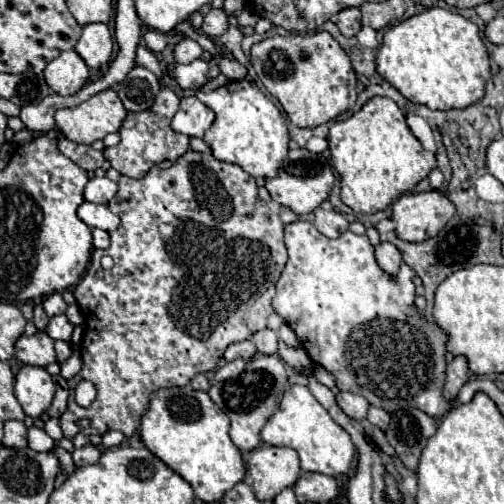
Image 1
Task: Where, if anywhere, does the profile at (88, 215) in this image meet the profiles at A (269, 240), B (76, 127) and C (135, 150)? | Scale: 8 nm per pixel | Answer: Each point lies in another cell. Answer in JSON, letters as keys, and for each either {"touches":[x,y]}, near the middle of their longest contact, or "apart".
{"A":{"touches":[118,217]},"B":"apart","C":"apart"}

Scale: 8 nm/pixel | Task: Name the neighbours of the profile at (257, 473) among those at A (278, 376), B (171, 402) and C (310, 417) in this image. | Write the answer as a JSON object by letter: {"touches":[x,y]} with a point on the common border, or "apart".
{"A":{"touches":[252,450]},"B":{"touches":[245,466]},"C":{"touches":[288,447]}}

